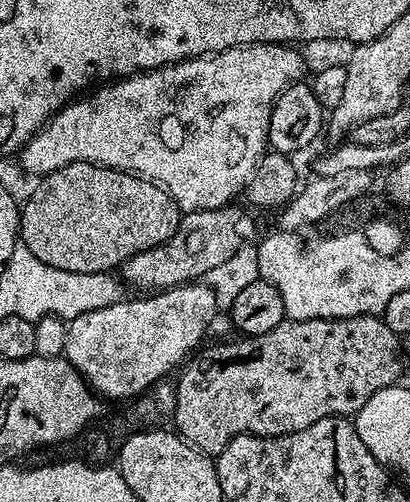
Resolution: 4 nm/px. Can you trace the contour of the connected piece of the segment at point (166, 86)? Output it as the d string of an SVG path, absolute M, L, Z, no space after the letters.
M260 43L257 45L238 45L226 49L223 53L213 53L206 57L192 57L190 61L179 61L176 65L165 65L162 69L148 69L145 73L137 73L134 77L116 79L78 99L72 100L63 106L59 112L48 119L46 125L28 139L21 150L23 165L31 173L46 175L65 167L74 161L104 165L110 169L120 169L122 173L135 173L147 181L160 185L168 195L175 200L177 207L183 213L196 213L206 209L221 209L232 204L235 196L244 192L249 175L268 148L267 136L269 135L269 117L281 94L290 86L300 80L303 73L303 57L298 53L298 48L287 43Z

